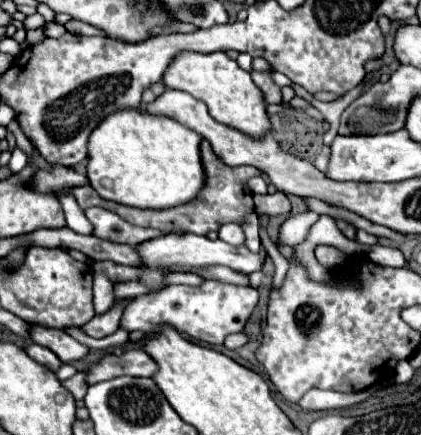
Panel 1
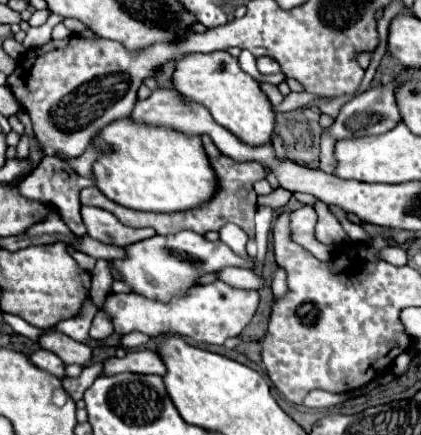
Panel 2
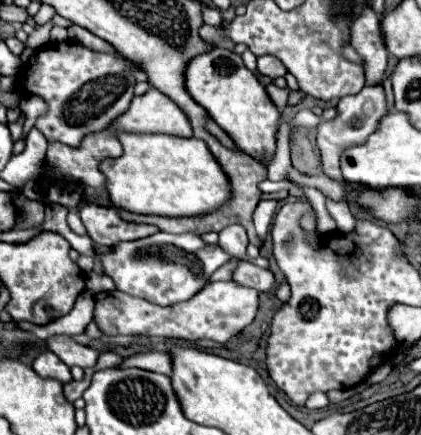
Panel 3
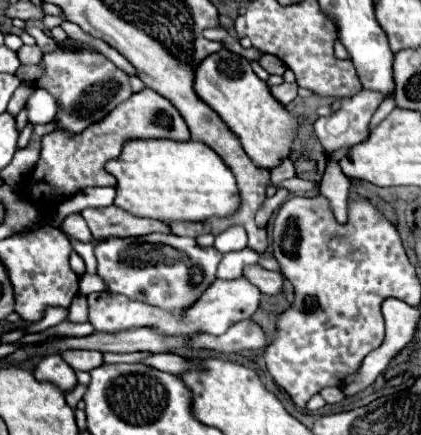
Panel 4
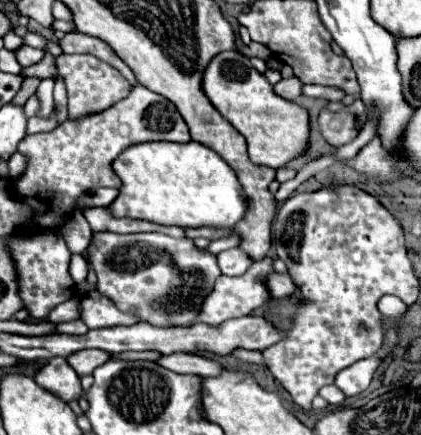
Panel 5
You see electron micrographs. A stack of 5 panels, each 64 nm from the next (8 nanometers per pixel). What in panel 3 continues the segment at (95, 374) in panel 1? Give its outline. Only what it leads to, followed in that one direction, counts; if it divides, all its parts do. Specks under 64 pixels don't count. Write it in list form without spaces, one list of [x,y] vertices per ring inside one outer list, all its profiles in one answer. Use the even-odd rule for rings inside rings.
[[[148,350],[148,352],[140,352],[136,356],[130,356],[124,364],[120,366],[136,366],[142,370],[150,370],[150,372],[160,372],[170,376],[172,374],[172,356],[168,352],[158,352],[158,350]]]

